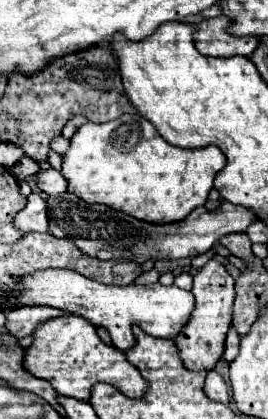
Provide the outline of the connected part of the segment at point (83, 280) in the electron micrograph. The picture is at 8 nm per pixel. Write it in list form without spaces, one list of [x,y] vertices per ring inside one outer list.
[[[46,269],[26,275],[22,277],[22,287],[22,297],[16,299],[18,305],[50,305],[80,315],[96,327],[106,327],[112,335],[112,343],[122,351],[128,351],[136,343],[136,337],[132,333],[134,323],[138,323],[152,337],[174,339],[194,309],[194,295],[176,285],[102,285],[72,269]]]

